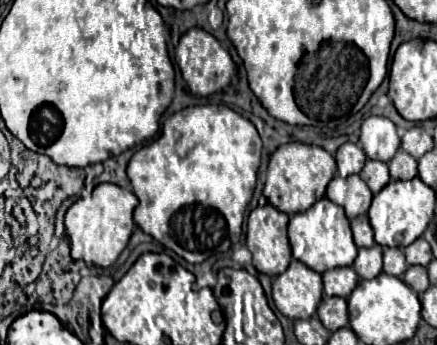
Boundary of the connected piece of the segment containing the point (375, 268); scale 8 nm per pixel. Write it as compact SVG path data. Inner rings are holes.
M374 244L370 248L360 248L358 256L352 264L352 268L358 272L360 278L374 278L382 272L382 246Z

